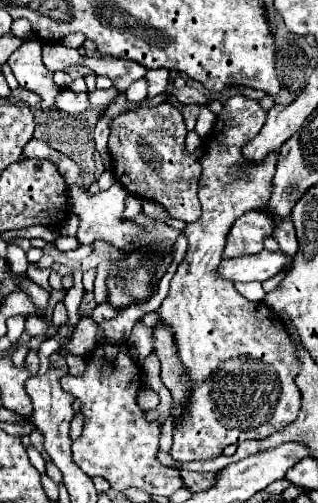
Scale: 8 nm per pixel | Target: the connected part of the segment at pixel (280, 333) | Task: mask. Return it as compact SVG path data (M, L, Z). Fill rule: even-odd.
M235 95L227 99L221 113L217 115L217 123L213 131L203 139L203 157L201 177L199 177L199 201L203 207L201 217L195 223L185 227L185 235L189 241L187 255L183 263L177 267L177 273L171 281L169 295L159 307L161 323L169 327L173 333L173 341L177 345L177 357L181 365L187 369L191 381L191 393L187 403L183 405L183 415L173 425L173 449L171 455L177 461L181 455L183 461L193 459L215 459L223 455L223 449L231 443L241 443L243 439L261 439L279 431L279 427L291 423L299 411L301 395L295 387L295 373L299 373L299 365L295 363L295 349L291 347L291 339L279 319L279 315L269 309L263 301L249 301L241 297L235 287L223 279L215 279L215 267L219 259L223 259L223 249L227 243L227 233L235 219L239 219L245 211L263 209L273 193L273 175L279 159L277 151L271 151L261 163L249 161L243 155L243 147L251 141L263 127L267 112L259 101L247 99L243 95Z

